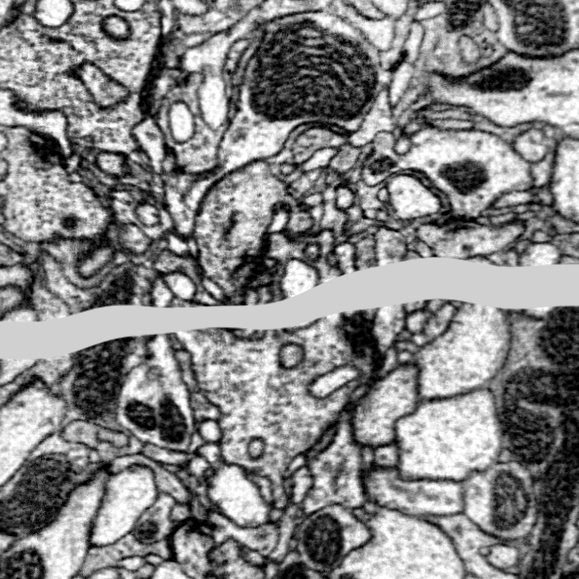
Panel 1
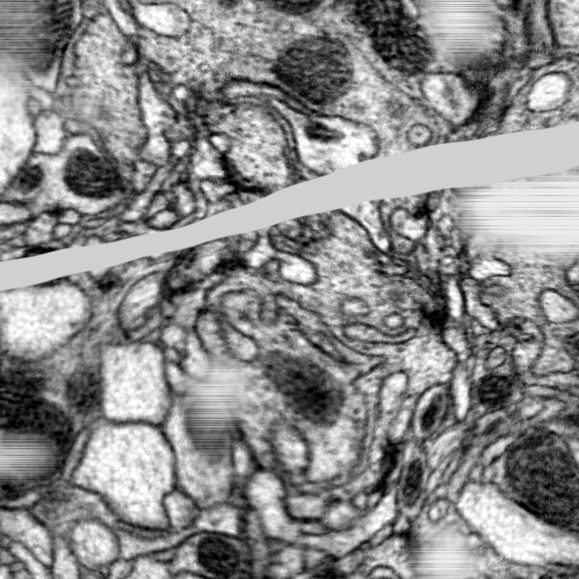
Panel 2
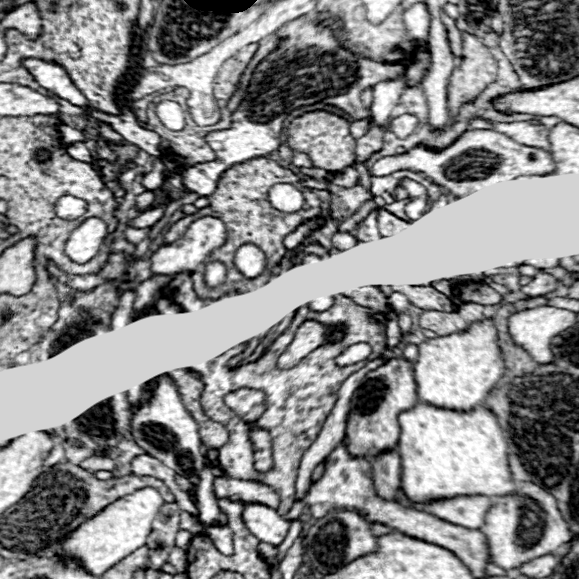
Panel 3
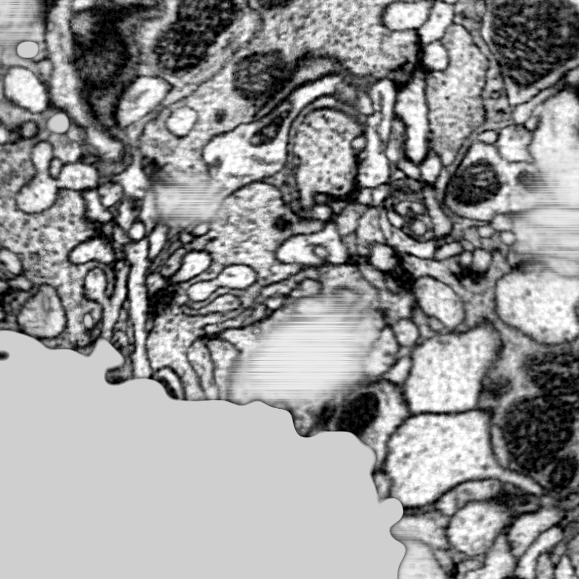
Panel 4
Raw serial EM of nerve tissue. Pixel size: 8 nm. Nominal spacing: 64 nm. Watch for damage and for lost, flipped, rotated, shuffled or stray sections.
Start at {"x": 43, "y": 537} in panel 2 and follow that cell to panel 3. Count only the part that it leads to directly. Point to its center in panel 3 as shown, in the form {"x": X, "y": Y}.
{"x": 541, "y": 568}

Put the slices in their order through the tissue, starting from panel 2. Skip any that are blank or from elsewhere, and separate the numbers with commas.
2, 4, 3, 1

